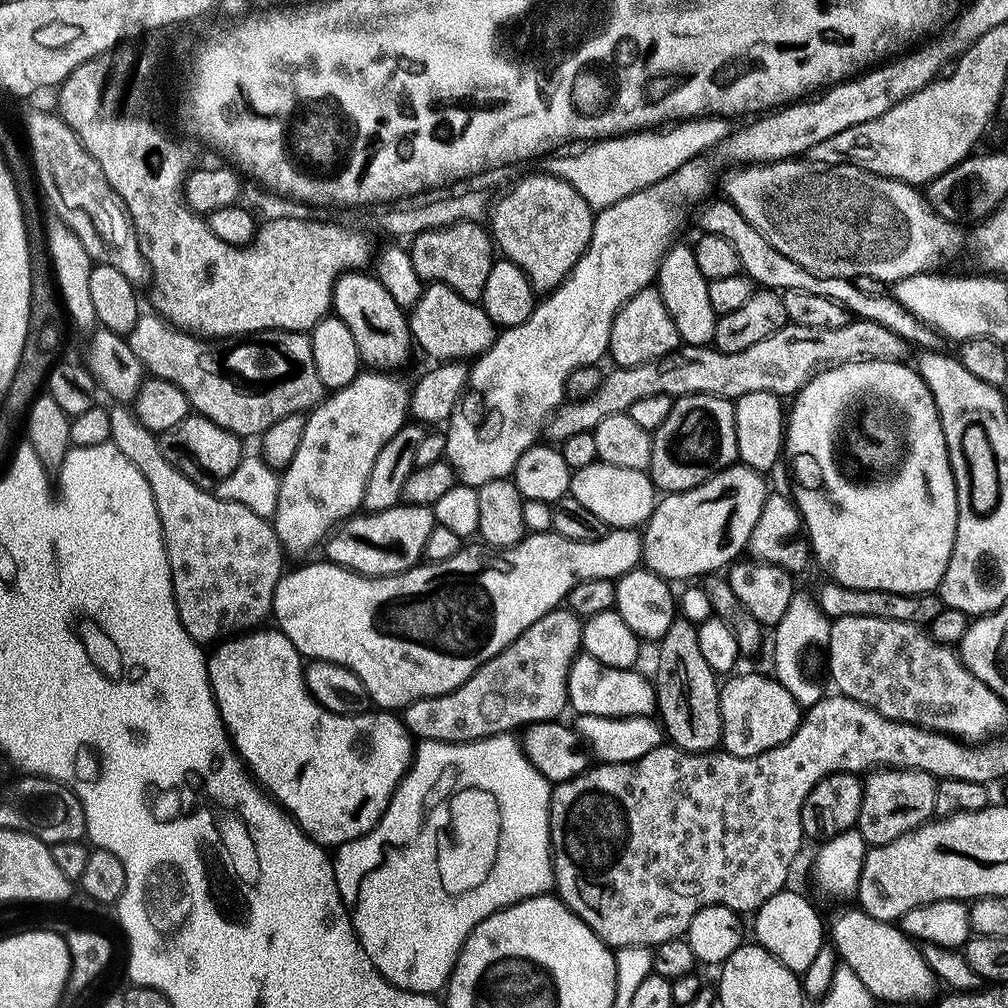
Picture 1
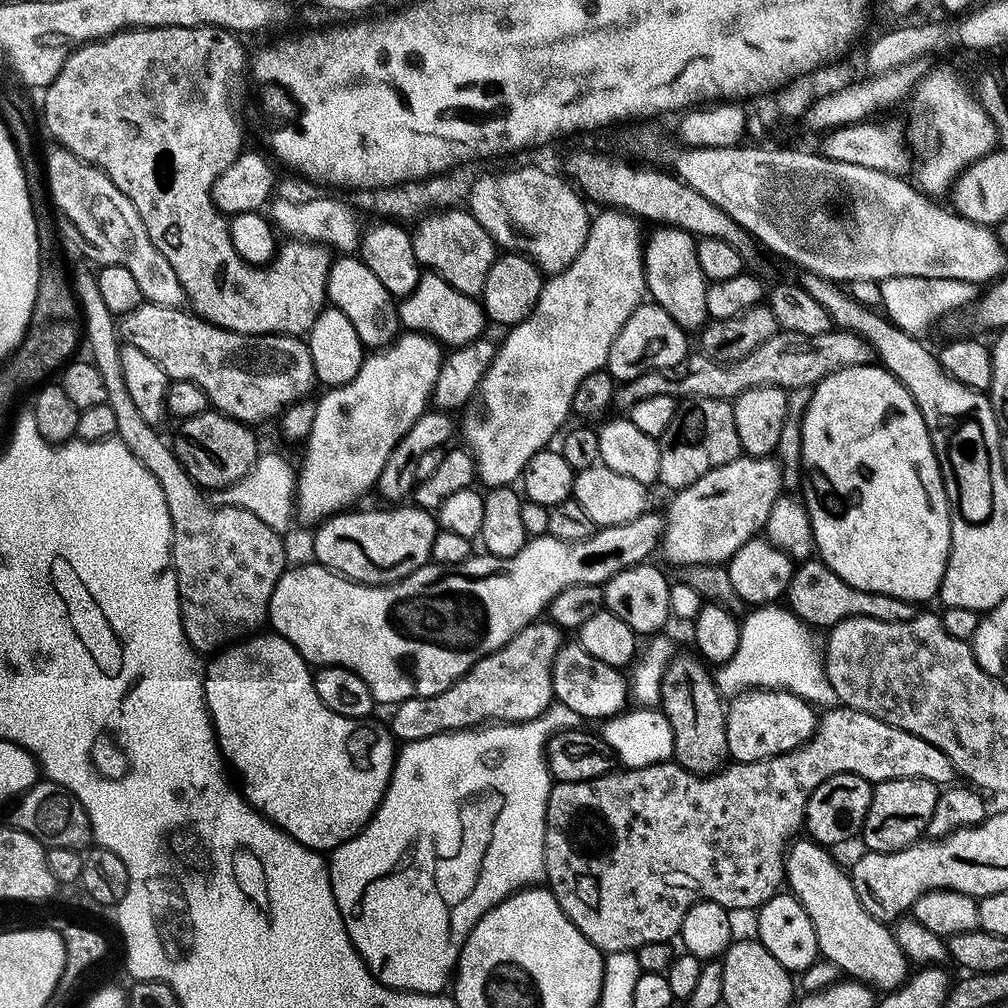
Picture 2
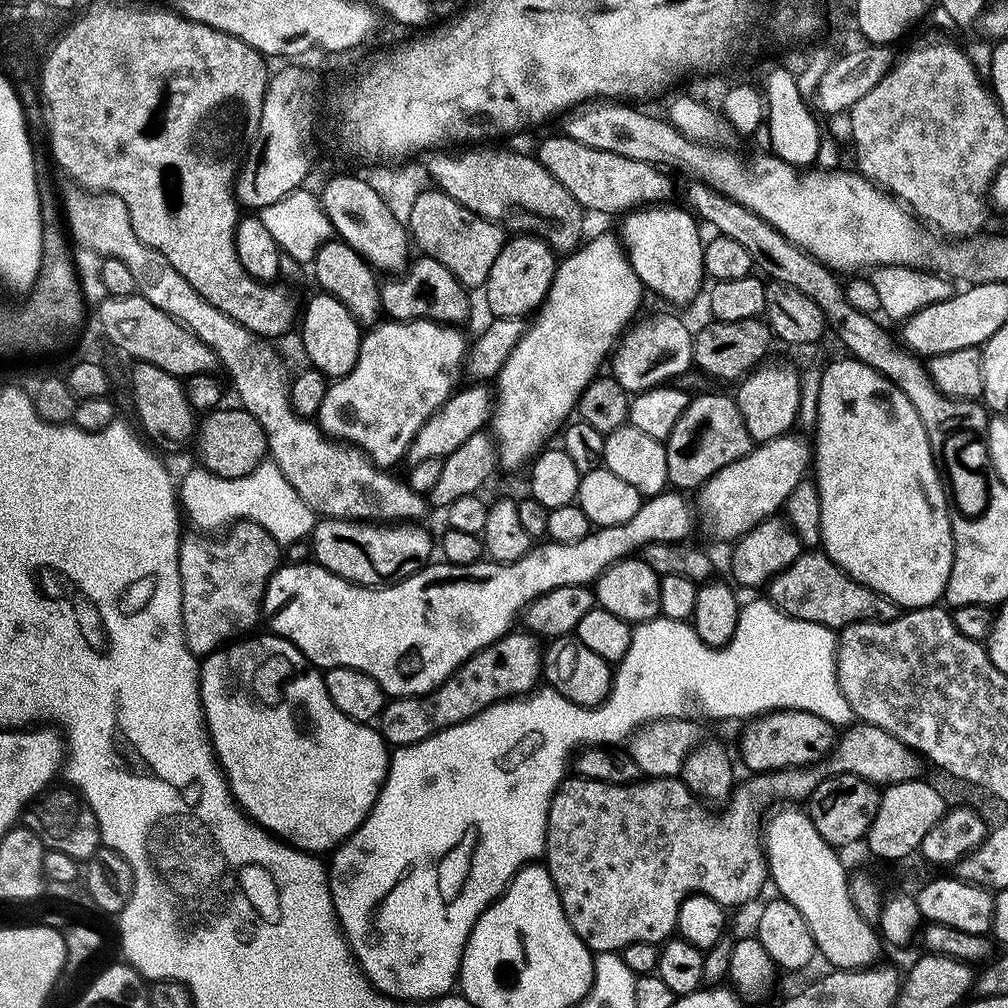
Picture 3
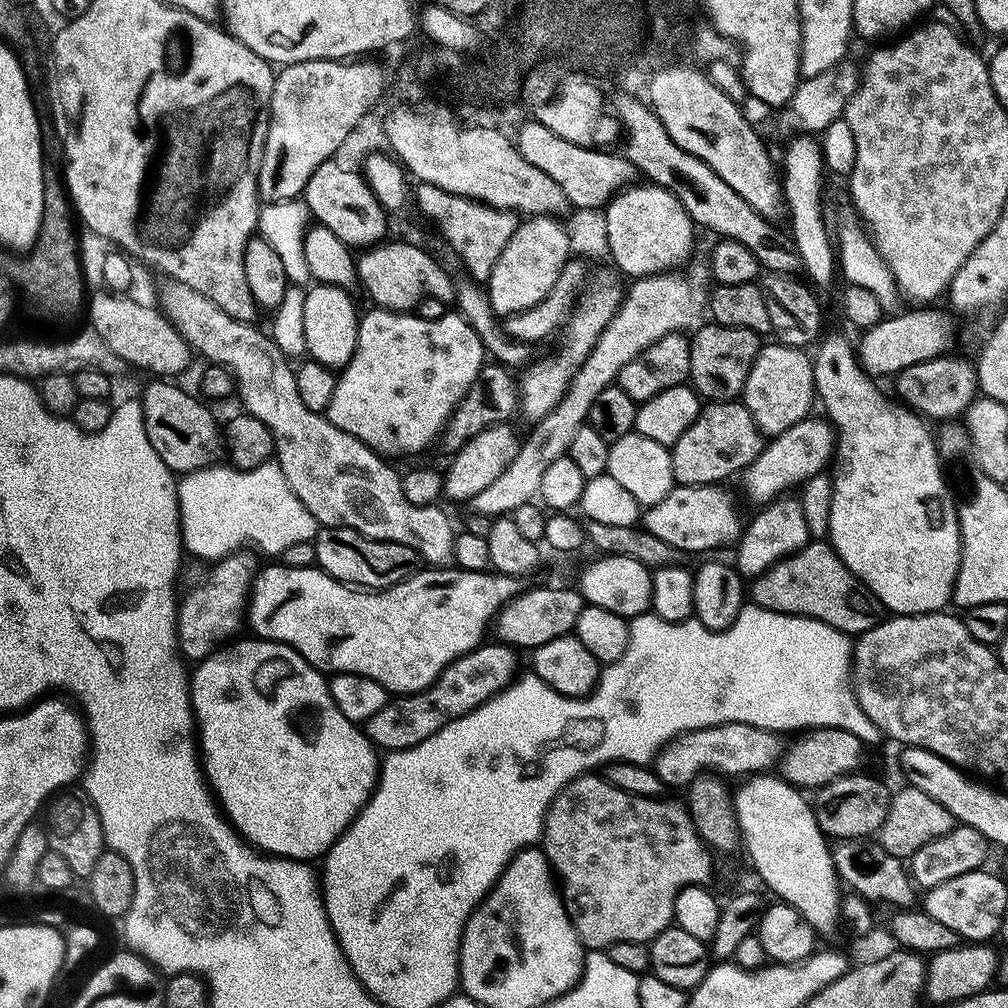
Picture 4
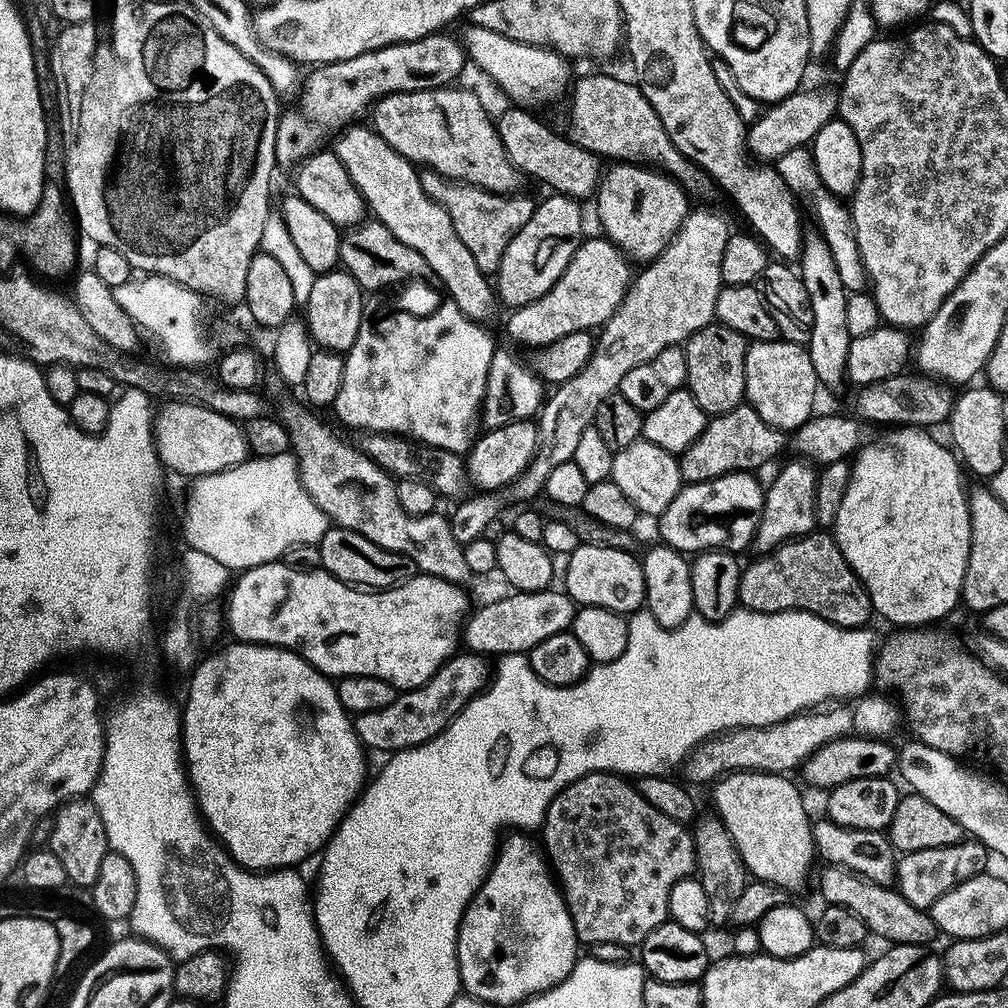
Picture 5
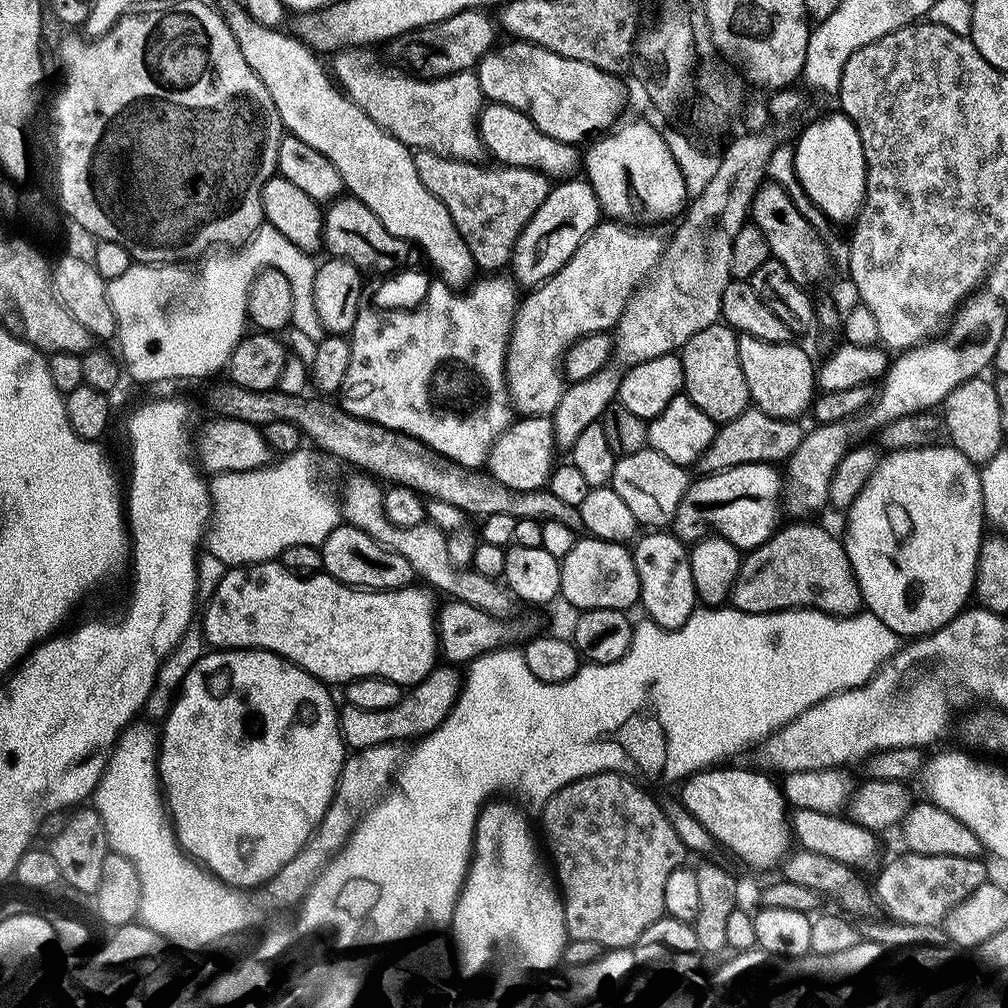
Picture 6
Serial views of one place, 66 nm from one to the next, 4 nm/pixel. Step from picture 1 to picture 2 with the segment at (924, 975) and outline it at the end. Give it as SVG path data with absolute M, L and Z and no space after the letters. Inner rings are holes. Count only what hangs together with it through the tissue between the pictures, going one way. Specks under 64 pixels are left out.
M811 838L797 839L786 853L786 884L791 895L802 902L806 914L810 914L810 922L814 922L814 930L820 947L819 955L824 956L832 964L837 964L845 977L853 981L863 981L876 990L899 988L910 975L910 961L898 946L896 933L887 923L878 921L862 906L858 894L852 885L851 875L844 872L832 861L827 847L817 844Z

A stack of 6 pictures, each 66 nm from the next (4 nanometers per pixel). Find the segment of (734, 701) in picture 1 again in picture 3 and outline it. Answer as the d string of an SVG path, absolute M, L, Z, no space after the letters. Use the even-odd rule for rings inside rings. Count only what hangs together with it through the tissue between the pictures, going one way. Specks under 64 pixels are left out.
M786 708L778 712L765 712L749 719L740 736L740 756L752 774L776 772L780 768L806 768L816 766L836 746L837 729L826 718L809 712Z

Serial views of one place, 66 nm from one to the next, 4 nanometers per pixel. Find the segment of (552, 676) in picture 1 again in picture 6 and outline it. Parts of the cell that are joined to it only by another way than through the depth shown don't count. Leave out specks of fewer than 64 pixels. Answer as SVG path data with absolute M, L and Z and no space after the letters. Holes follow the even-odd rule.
M444 662L433 668L426 679L405 691L397 704L386 706L386 710L361 710L359 706L345 703L338 712L344 743L349 749L359 750L383 744L400 744L404 740L419 741L448 717L460 696L461 687L461 669L453 663Z

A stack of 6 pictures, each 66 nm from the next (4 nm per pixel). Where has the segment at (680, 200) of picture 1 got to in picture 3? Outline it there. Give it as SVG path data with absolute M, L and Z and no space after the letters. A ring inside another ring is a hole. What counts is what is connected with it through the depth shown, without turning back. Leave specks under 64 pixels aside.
M615 235L612 236L596 236L588 245L585 243L577 247L557 263L547 298L537 309L538 318L529 323L496 375L490 432L497 446L497 461L502 468L512 470L525 461L526 464L543 447L548 434L563 427L575 411L581 392L599 373L600 364L603 360L605 363L632 322L630 320L635 316L643 296L646 296L644 283L638 274L634 274L623 243Z

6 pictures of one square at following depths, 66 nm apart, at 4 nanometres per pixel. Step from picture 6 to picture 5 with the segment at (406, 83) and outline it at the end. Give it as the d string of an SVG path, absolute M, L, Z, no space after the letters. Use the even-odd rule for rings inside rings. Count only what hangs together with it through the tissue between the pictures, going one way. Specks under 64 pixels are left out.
M458 86L381 96L370 108L371 127L389 146L398 150L398 154L417 166L448 176L451 180L462 180L466 184L485 188L488 192L515 193L519 189L516 187L522 181L522 176L508 160L497 125L488 121L487 110L480 105L479 98L470 89L456 87Z

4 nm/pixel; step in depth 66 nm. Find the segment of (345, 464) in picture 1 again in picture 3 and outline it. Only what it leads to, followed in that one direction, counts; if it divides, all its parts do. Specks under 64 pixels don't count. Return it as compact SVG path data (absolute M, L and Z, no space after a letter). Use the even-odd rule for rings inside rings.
M389 319L369 327L350 374L329 383L326 398L322 398L318 413L321 432L359 448L381 470L403 461L414 434L454 392L452 375L461 371L466 353L460 331L426 319Z

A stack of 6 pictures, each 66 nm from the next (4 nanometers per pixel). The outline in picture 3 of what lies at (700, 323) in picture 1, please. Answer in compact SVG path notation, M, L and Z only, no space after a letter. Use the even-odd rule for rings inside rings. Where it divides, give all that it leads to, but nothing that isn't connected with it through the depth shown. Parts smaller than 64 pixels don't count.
M645 206L627 213L618 236L628 253L634 274L638 274L649 293L657 292L672 304L688 304L706 284L706 240L700 237L701 225L691 211L668 207L672 206Z

